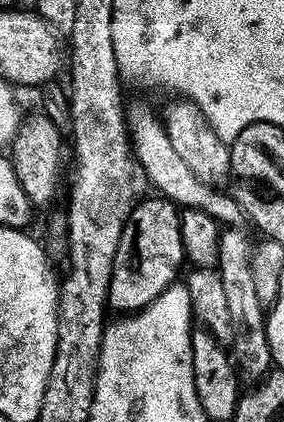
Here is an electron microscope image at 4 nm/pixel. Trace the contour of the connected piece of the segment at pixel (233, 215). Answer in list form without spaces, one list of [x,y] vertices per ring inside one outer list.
[[[141,106],[128,107],[126,114],[134,159],[141,164],[144,174],[164,199],[173,201],[178,207],[209,214],[225,226],[236,225],[244,217],[243,208],[237,204],[234,195],[219,194],[221,192],[216,187],[203,184],[193,175],[173,148],[158,115],[155,117],[149,109]]]

